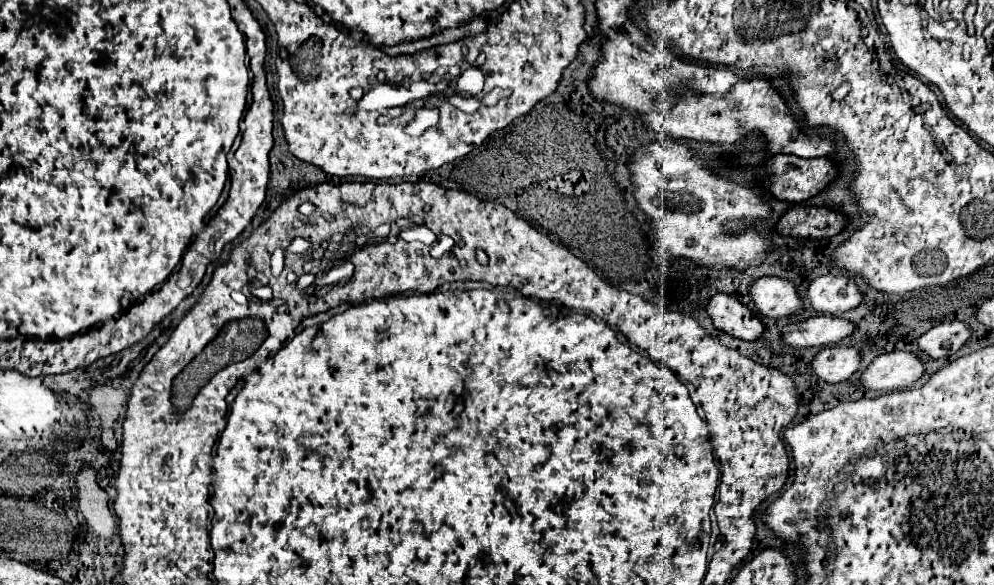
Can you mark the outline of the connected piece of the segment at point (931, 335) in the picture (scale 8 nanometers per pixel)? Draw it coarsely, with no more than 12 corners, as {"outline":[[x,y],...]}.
{"outline":[[961,321],[935,325],[919,347],[931,359],[955,355],[973,331]]}

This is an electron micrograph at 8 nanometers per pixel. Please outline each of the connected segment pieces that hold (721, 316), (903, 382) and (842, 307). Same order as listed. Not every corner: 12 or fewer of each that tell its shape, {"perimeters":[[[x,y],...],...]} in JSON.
{"perimeters":[[[717,293],[709,305],[717,329],[743,341],[763,337],[763,321]],[[907,351],[879,355],[863,373],[871,391],[909,389],[925,361]],[[823,275],[809,285],[809,301],[823,315],[863,303],[853,277]]]}

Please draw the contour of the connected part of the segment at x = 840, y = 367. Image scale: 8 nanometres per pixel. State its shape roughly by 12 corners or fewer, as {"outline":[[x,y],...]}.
{"outline":[[835,345],[813,359],[827,383],[847,381],[861,365],[855,347]]}

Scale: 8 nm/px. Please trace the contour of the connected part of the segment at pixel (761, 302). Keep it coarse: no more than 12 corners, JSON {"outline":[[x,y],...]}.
{"outline":[[761,277],[751,299],[765,317],[803,313],[797,287]]}

